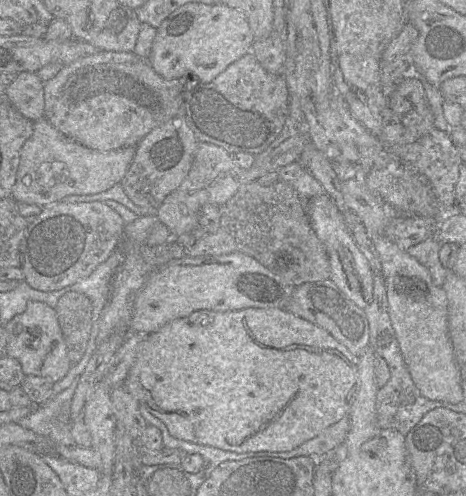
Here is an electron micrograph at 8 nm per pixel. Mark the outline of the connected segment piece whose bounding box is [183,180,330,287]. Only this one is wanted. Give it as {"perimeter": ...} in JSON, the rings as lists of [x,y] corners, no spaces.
{"perimeter":[[[255,180],[244,184],[219,207],[219,211],[219,229],[185,247],[183,255],[219,256],[240,252],[253,257],[294,287],[330,277],[326,248],[311,227],[305,204],[286,182],[277,181],[264,186]]]}

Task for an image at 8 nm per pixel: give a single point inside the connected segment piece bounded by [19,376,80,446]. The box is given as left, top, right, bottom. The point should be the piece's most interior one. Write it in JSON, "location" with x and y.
{"location":[52,419]}

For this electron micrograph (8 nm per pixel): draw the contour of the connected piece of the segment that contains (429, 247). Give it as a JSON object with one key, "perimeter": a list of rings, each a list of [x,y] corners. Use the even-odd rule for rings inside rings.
{"perimeter":[[[435,236],[422,241],[406,250],[406,253],[415,258],[422,264],[431,276],[432,282],[436,286],[442,286],[448,269],[446,269],[439,260],[439,250],[441,243]]]}

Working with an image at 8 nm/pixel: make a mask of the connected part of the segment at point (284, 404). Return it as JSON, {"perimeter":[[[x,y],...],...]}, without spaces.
{"perimeter":[[[245,308],[236,311],[216,312],[198,310],[190,315],[174,319],[156,332],[145,335],[138,347],[135,361],[129,370],[124,386],[154,416],[160,419],[174,438],[195,444],[212,446],[236,453],[290,451],[314,438],[333,425],[348,412],[358,389],[359,356],[352,354],[323,328],[308,322],[286,309]]]}

